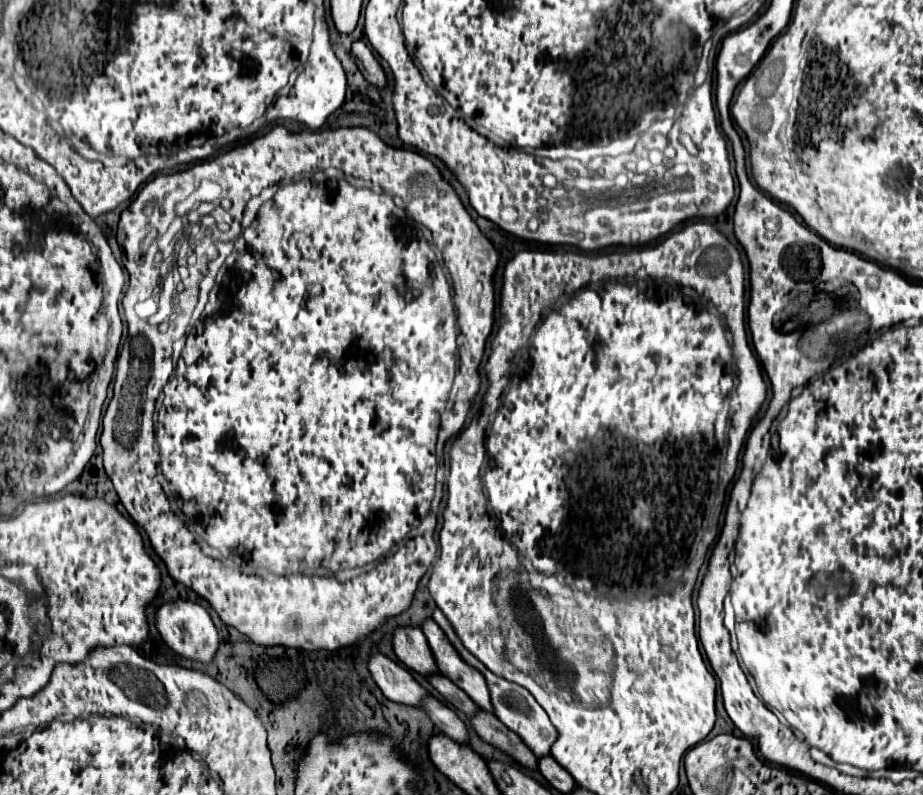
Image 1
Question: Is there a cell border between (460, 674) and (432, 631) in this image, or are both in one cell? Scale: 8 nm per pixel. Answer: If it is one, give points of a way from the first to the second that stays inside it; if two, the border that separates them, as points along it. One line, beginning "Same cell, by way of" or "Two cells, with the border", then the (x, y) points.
Same cell, by way of (441, 658)

